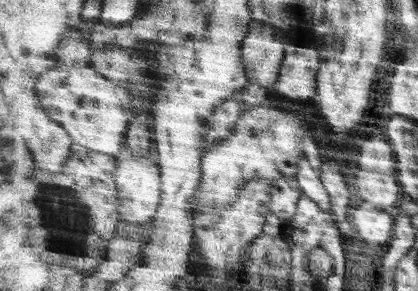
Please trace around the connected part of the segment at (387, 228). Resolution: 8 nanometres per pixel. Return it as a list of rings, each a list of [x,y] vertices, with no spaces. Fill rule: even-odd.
[[[362,205],[353,215],[356,237],[362,243],[380,244],[392,241],[396,225],[396,213],[388,213],[375,205]]]

